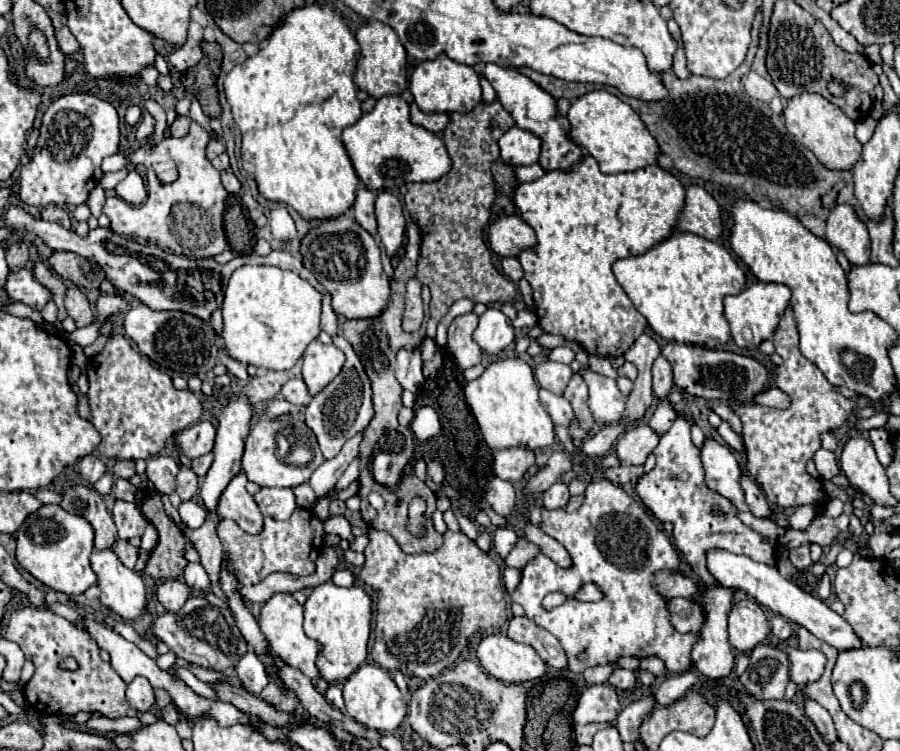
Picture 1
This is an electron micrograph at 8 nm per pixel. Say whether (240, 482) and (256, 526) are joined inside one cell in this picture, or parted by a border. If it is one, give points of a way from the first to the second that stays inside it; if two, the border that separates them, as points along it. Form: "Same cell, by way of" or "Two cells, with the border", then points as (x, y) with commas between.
Same cell, by way of (243, 510), (258, 521)

